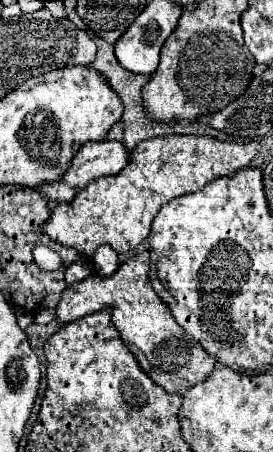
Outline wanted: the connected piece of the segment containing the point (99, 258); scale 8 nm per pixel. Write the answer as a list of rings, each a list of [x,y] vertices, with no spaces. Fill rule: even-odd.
[[[101,245],[93,255],[93,267],[97,275],[103,275],[103,277],[113,275],[119,267],[119,255],[109,245]]]

